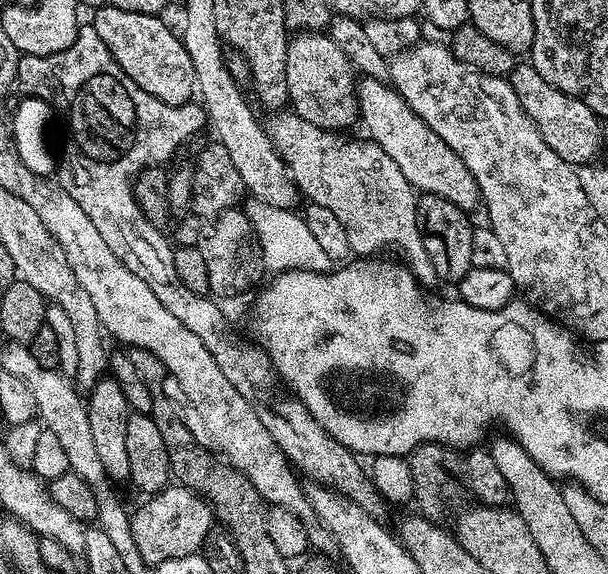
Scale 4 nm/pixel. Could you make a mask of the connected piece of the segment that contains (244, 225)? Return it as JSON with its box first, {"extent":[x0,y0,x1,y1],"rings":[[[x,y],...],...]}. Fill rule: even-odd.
{"extent":[198,208,265,300],"rings":[[[232,208],[218,214],[210,226],[211,231],[208,232],[207,239],[198,243],[209,271],[210,293],[216,299],[224,300],[223,298],[235,298],[246,290],[254,291],[260,285],[259,277],[265,274],[265,267],[261,244],[257,240],[257,232],[253,232],[253,224],[247,213],[242,209]]]}

